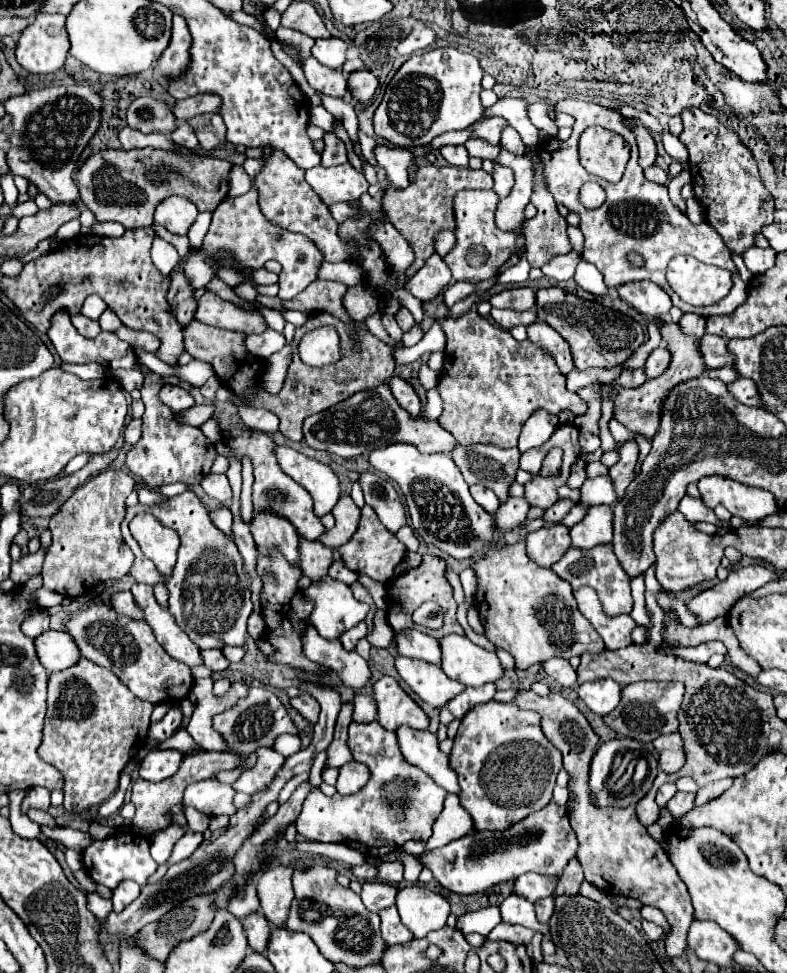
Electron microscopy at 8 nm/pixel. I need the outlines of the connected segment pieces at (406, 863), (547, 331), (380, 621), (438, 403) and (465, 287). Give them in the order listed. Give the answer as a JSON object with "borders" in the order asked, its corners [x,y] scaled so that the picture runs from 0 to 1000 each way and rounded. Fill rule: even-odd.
{"borders":[[[[502,874],[494,880],[489,880],[489,884],[510,884],[512,886],[512,894],[515,894],[515,904],[517,906],[530,906],[532,896],[537,894],[537,888],[532,884],[535,880],[520,880],[512,874]]],[[[682,329],[675,335],[670,335],[670,343],[680,356],[685,356],[687,360],[693,360],[695,364],[700,364],[705,368],[713,382],[728,380],[728,366],[726,366],[723,354],[713,347],[713,343],[708,339],[703,339],[698,333],[690,333]]],[[[487,633],[476,635],[476,645],[466,654],[466,658],[471,660],[471,664],[476,664],[476,666],[492,666],[497,662],[497,656],[499,656],[499,645],[492,641],[492,637]]],[[[548,399],[543,403],[543,415],[540,415],[537,428],[543,428],[543,430],[558,430],[560,423],[563,423],[563,411],[560,411],[555,399]]],[[[578,290],[565,298],[565,310],[568,310],[568,314],[576,314],[578,310],[598,304],[601,300],[604,300],[601,290]]]]}

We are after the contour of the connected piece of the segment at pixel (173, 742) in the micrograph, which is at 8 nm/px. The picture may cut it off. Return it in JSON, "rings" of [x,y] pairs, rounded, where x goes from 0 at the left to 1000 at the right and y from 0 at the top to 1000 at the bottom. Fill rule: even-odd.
{"rings":[[[227,748],[217,758],[205,763],[201,766],[201,770],[225,770],[233,775],[243,775],[250,771],[258,771],[248,764],[245,758],[234,748]]]}

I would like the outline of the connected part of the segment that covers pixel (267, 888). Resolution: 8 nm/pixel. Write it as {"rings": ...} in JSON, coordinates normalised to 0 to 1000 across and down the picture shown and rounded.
{"rings":[[[344,890],[339,896],[327,900],[327,921],[332,927],[332,937],[347,954],[360,954],[372,927],[370,911],[372,892]]]}

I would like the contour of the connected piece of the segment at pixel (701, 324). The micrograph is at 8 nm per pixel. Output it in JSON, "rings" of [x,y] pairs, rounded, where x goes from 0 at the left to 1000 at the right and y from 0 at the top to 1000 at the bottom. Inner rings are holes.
{"rings":[[[868,323],[868,327],[863,329],[863,335],[870,343],[881,343],[886,347],[891,347],[896,343],[896,327],[891,327],[886,323]]]}

